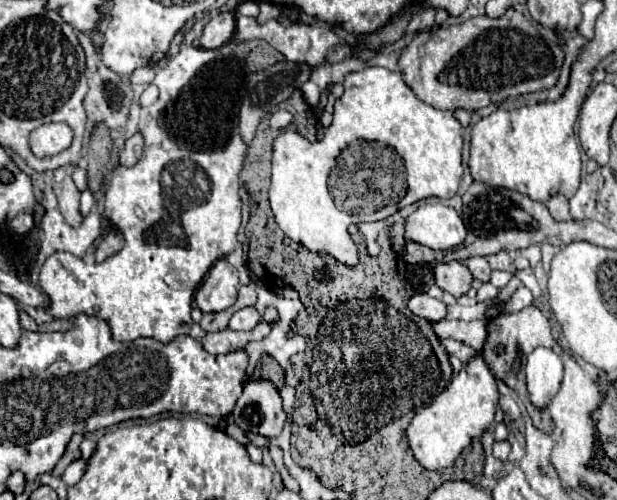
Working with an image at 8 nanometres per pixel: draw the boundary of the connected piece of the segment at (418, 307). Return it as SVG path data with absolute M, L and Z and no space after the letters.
M416 294L410 298L408 302L410 310L416 314L416 316L422 316L426 318L428 322L440 322L446 318L446 306L442 300L436 300L436 298L430 298L428 294Z

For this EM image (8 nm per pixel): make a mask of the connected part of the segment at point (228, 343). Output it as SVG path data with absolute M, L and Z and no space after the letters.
M260 322L254 330L250 332L234 332L234 330L224 330L216 334L206 334L200 338L200 344L210 352L210 354L228 354L234 350L244 350L244 346L252 340L262 340L268 336L270 326L266 322Z

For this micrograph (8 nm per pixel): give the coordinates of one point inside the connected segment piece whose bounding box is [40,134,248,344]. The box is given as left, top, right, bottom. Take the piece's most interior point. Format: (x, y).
(180, 211)

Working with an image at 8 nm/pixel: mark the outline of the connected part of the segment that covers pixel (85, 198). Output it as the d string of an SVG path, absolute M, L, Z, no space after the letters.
M90 190L82 192L82 198L80 198L80 214L86 216L94 206L96 206L96 198L94 198L94 194L92 194Z

